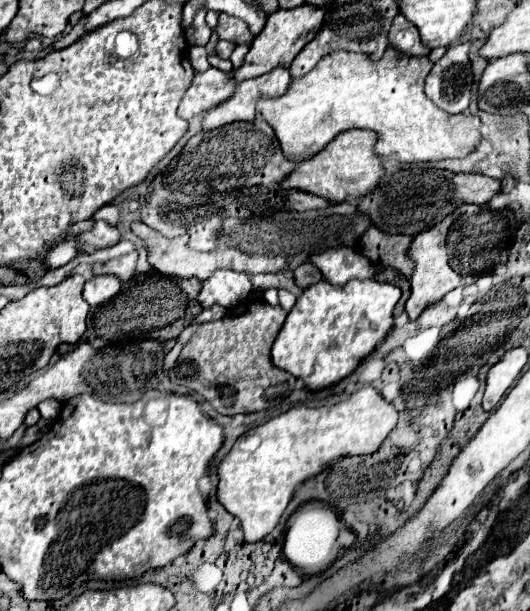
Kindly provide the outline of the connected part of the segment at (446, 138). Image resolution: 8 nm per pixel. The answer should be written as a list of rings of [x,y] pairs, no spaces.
[[[387,46],[385,56],[381,60],[371,60],[363,52],[335,52],[325,56],[307,76],[291,82],[285,96],[275,100],[261,100],[257,104],[259,114],[273,126],[275,136],[283,148],[285,156],[291,156],[293,162],[305,162],[321,152],[333,138],[351,128],[373,130],[379,134],[375,144],[375,152],[383,158],[391,158],[397,162],[433,162],[445,158],[465,158],[477,150],[481,142],[481,120],[479,116],[465,114],[449,114],[437,108],[423,92],[423,82],[433,68],[429,58],[407,58],[401,56],[393,46]]]

